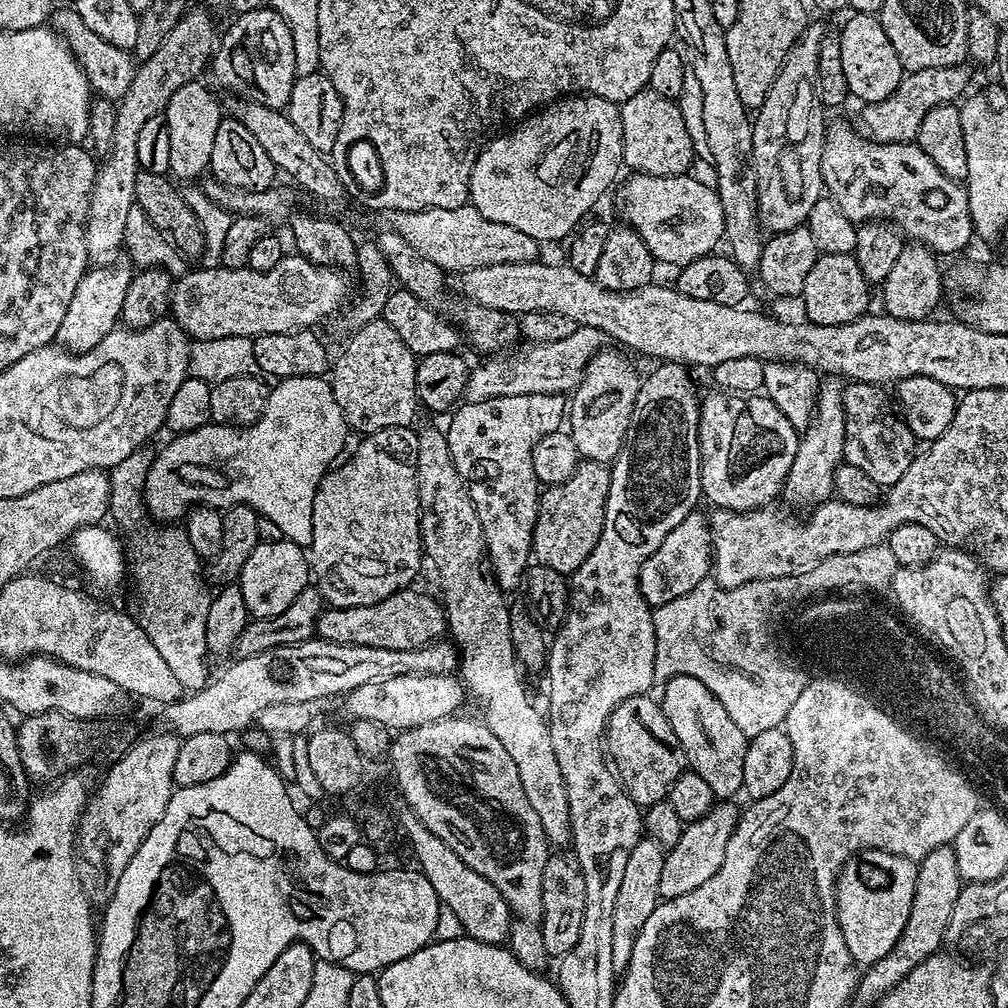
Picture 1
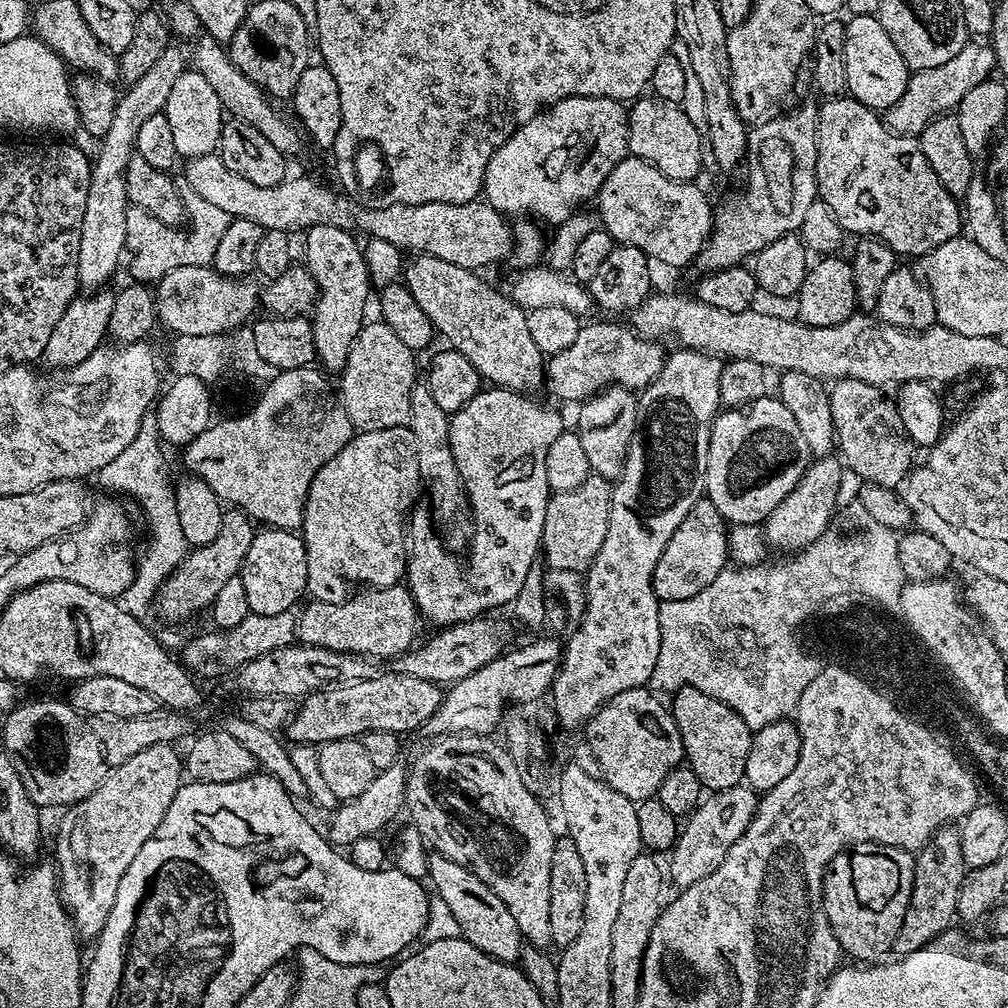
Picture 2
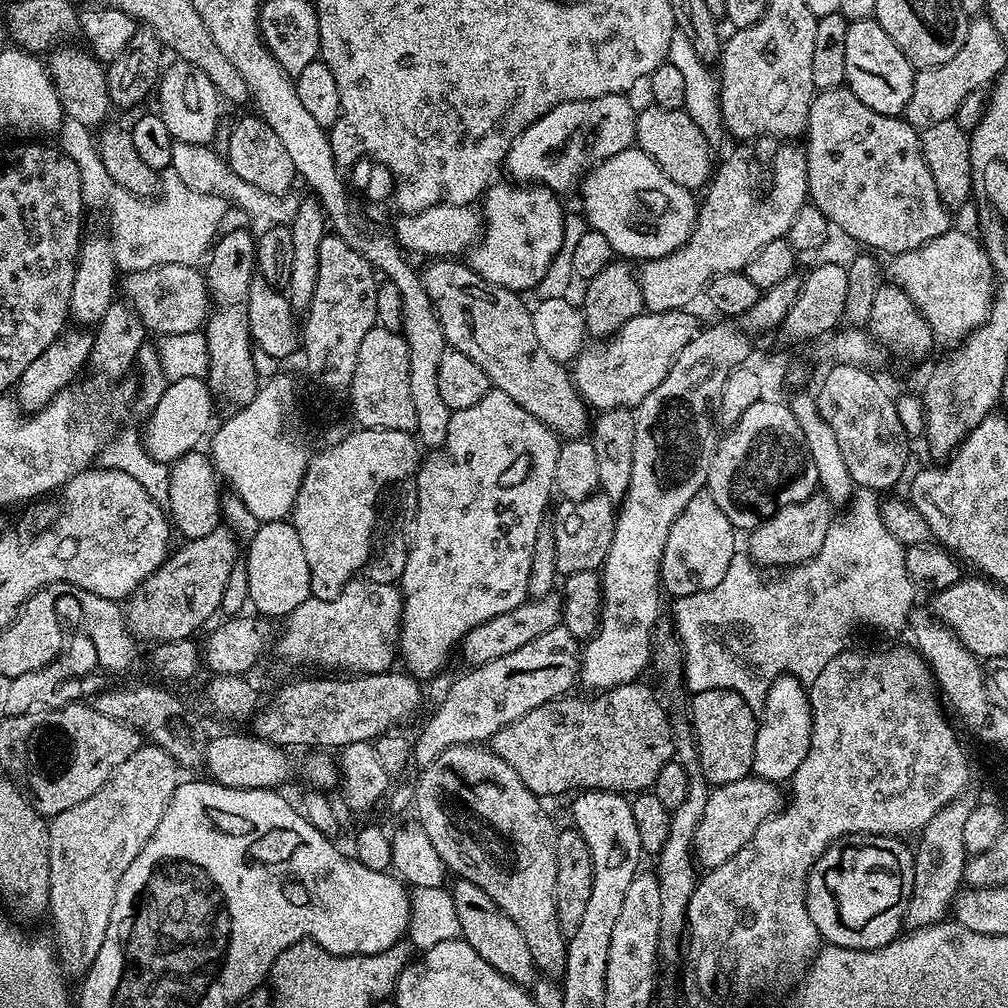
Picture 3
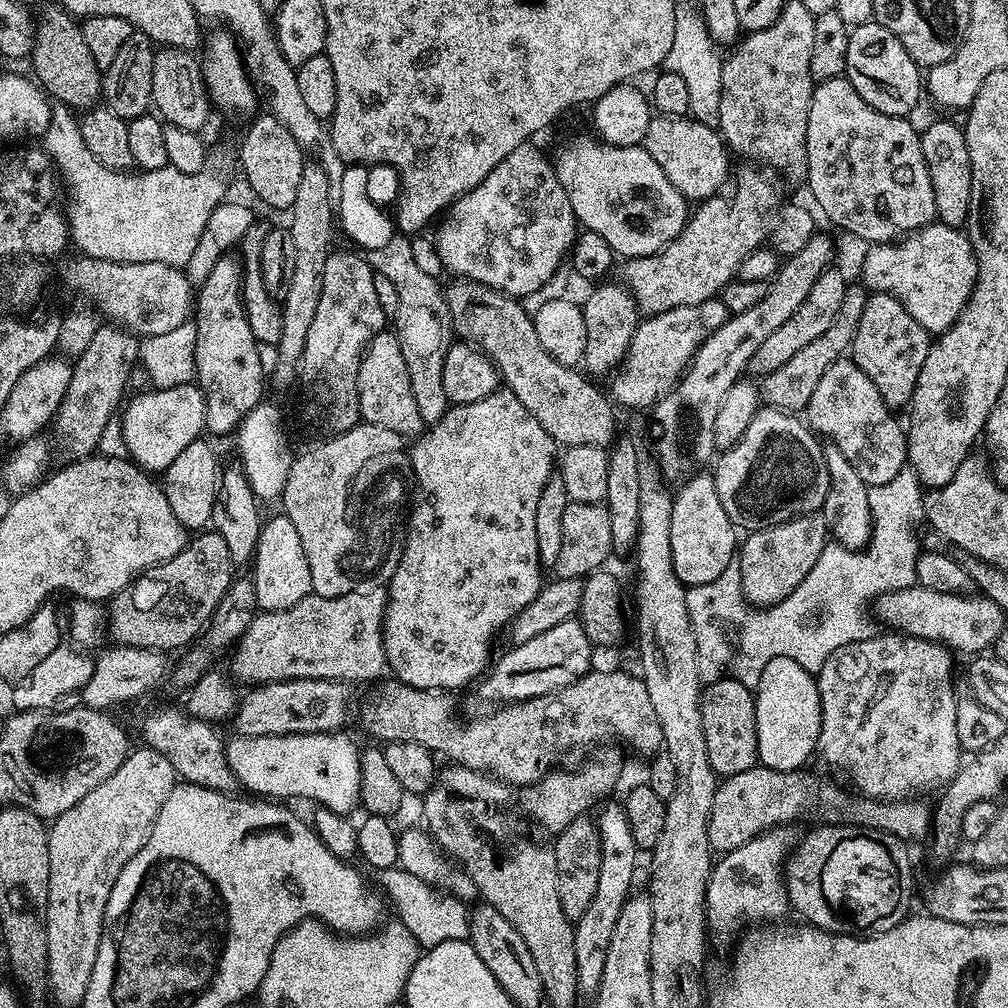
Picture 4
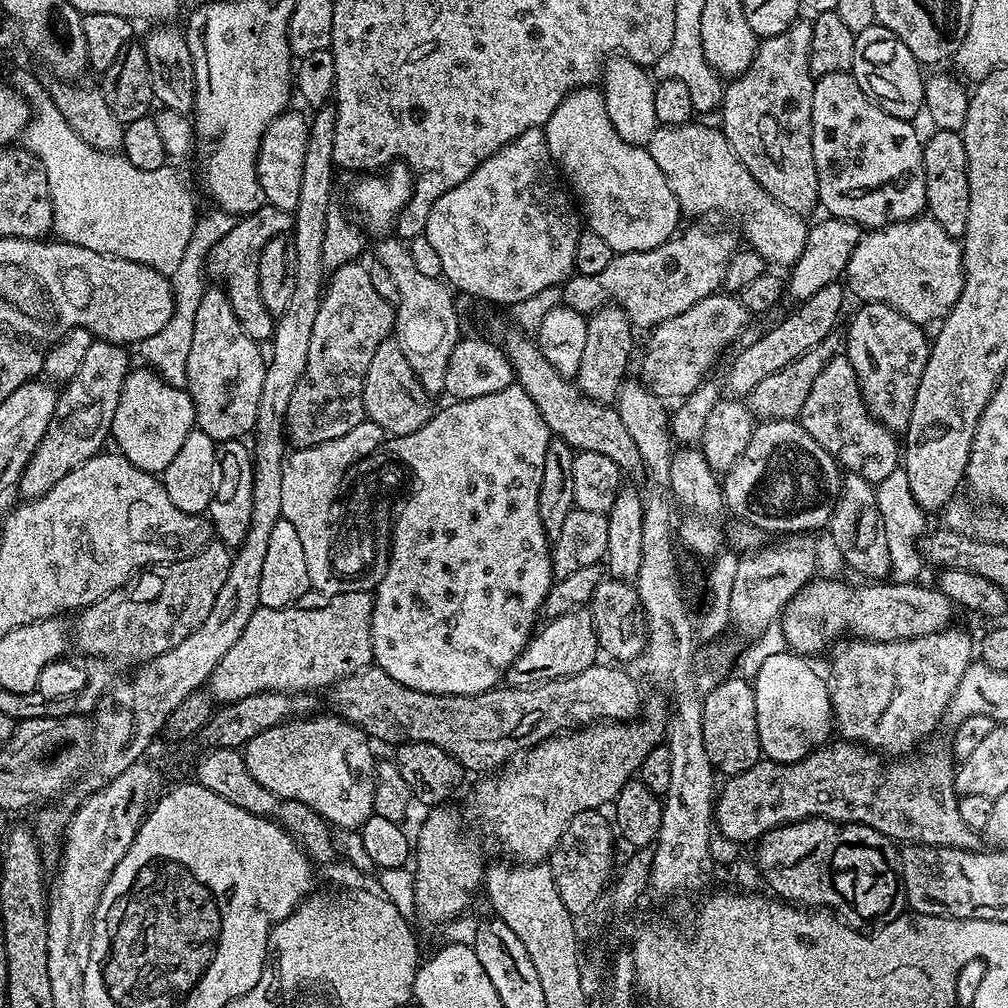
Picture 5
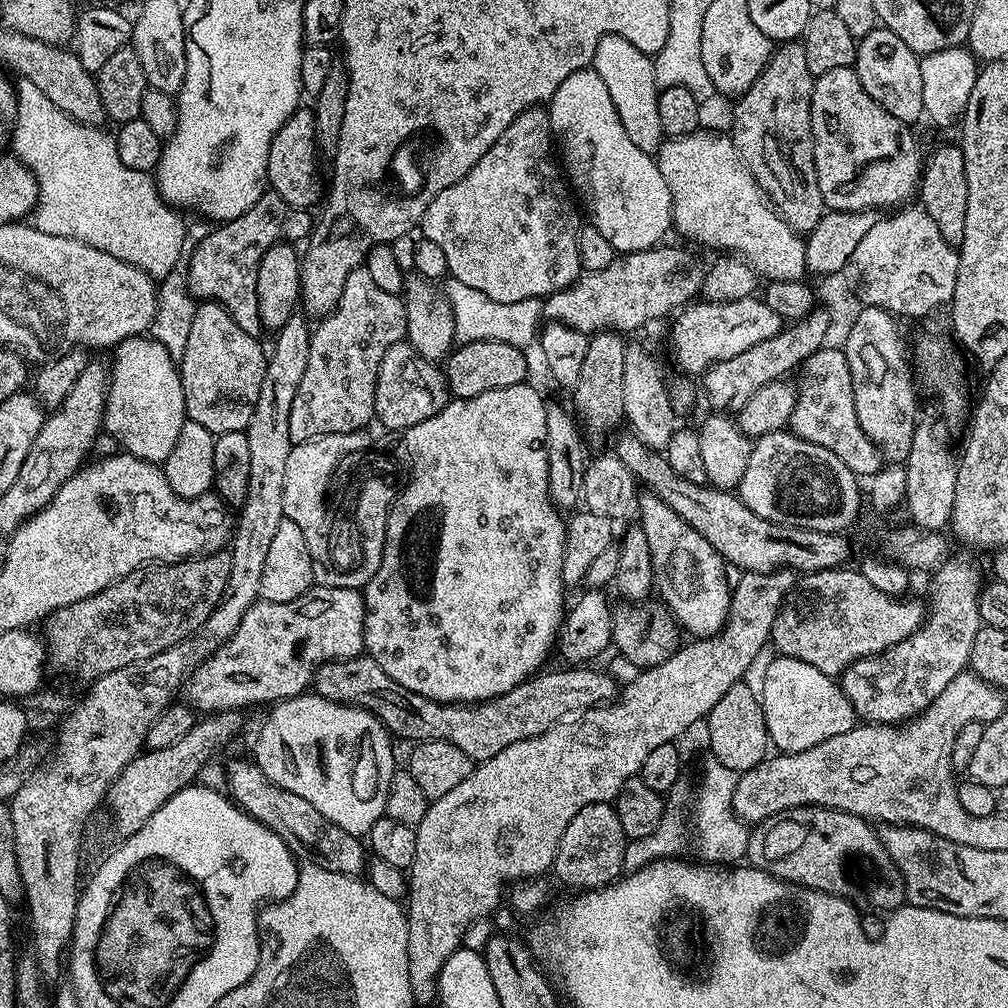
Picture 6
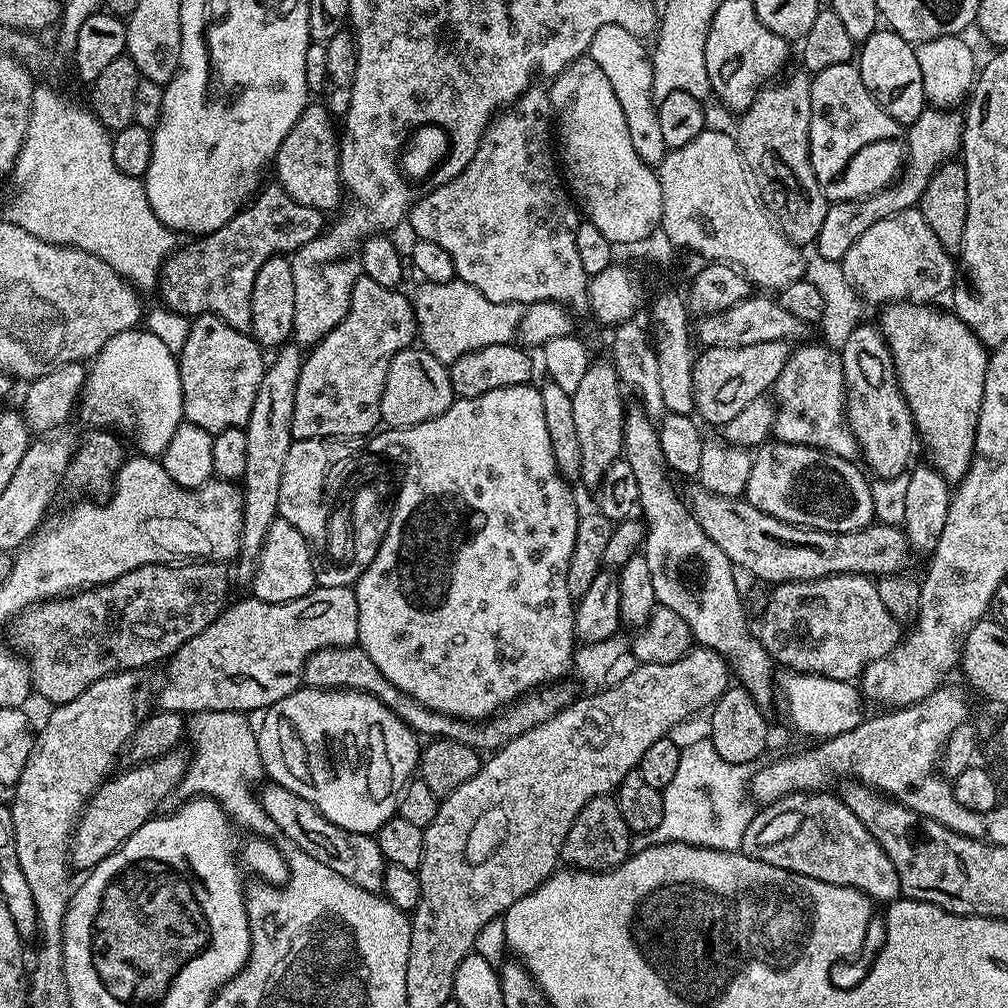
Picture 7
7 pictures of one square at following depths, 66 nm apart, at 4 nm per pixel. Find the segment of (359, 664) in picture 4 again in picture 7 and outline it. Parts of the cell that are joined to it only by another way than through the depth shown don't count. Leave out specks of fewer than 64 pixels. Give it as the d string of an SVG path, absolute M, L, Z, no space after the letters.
M315 587L302 598L290 602L262 602L255 598L229 603L224 611L194 638L190 638L170 657L172 673L160 692L159 707L166 712L195 714L197 712L259 713L274 702L286 698L301 687L306 658L314 650L342 646L358 641L358 602L351 587Z

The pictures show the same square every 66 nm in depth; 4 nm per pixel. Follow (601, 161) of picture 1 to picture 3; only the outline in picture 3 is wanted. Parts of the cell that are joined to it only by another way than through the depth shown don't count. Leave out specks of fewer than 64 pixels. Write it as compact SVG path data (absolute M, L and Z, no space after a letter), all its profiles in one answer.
M606 94L602 98L575 100L554 106L542 118L538 118L510 146L506 161L506 172L513 181L535 182L543 184L550 191L564 194L567 188L575 189L581 183L582 177L589 171L591 162L599 162L618 154L622 150L633 147L636 138L637 109L632 109L629 97L624 94Z

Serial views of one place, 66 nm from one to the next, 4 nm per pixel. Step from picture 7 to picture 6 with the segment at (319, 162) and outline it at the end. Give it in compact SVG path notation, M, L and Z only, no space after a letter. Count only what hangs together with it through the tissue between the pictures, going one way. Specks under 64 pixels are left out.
M301 106L274 134L270 142L270 154L268 155L267 183L275 195L280 196L290 206L311 209L311 204L319 205L322 200L322 184L320 188L320 176L316 173L316 113L311 107Z

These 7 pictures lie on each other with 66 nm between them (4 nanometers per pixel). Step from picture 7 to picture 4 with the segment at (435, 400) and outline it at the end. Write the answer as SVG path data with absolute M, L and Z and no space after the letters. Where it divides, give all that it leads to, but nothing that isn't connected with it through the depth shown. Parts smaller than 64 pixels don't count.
M395 331L379 332L368 343L358 370L358 406L363 423L386 426L401 438L415 438L425 431L422 414L414 402L414 390L410 390L410 374L406 374L406 362L402 362L402 346L398 346Z

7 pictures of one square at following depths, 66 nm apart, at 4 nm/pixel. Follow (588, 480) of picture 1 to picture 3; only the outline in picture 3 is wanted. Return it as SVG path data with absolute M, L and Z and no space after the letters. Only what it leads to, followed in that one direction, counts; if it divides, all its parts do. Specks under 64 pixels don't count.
M593 494L584 500L561 499L559 503L556 513L554 508L550 516L557 573L565 578L580 571L597 571L603 565L606 554L610 550L610 542L614 538L617 513L614 502L603 494Z

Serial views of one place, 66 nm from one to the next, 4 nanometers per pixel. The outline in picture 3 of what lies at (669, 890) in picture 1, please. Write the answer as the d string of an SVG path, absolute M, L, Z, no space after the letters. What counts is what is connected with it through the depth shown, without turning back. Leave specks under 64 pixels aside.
M753 774L738 778L738 782L715 785L709 791L706 810L702 810L702 820L698 822L698 830L694 834L692 850L695 863L701 869L711 870L734 858L734 854L738 854L738 850L742 850L742 846L754 838L754 830L780 811L780 790L779 783L763 780Z

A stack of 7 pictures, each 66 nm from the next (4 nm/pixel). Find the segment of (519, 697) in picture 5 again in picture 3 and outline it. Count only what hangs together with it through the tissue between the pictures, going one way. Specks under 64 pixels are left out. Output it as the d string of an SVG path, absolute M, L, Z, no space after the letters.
M633 682L623 684L617 688L610 688L601 691L599 694L592 694L589 700L583 700L580 696L565 695L559 700L551 700L518 718L514 723L507 724L500 728L491 736L490 747L502 762L506 762L522 778L522 782L536 796L547 798L547 796L556 796L559 792L564 792L567 788L576 788L575 790L603 790L605 792L618 792L621 794L639 794L645 790L651 789L653 782L658 778L658 770L662 770L664 764L673 759L676 750L676 741L674 739L673 721L668 721L668 716L664 713L664 708L660 705L660 700L644 685L644 682Z

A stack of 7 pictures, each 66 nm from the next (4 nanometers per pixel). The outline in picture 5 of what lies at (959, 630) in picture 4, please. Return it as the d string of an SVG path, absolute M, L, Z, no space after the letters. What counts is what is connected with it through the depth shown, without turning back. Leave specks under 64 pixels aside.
M814 578L802 586L802 590L790 598L778 621L785 645L803 657L815 658L847 632L853 632L853 637L862 640L894 642L934 634L953 623L954 605L936 586L923 588L920 582L860 582L864 584L852 585L840 580L820 579Z

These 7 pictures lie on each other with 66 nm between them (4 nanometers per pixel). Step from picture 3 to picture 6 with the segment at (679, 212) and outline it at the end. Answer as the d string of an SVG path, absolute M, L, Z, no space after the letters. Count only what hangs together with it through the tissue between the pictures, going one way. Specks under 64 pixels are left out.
M591 67L578 70L570 74L570 78L566 78L566 82L558 86L558 90L554 90L551 100L547 101L546 111L552 123L552 134L558 145L559 155L560 152L564 155L563 167L566 169L567 179L578 200L580 195L579 203L584 203L592 215L591 227L597 228L618 254L657 247L672 228L670 186L666 186L666 178L662 178L662 170L658 170L655 159L649 153L638 150L634 142L630 142L630 134L626 134L622 127L618 110L614 110L614 102L610 99L610 90L606 90L606 82L602 82L602 78L598 78Z

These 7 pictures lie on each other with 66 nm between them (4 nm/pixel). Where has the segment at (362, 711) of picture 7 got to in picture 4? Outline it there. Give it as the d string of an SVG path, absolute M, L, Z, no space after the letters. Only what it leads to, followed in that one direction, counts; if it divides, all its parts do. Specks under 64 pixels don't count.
M347 731L319 732L318 734L286 734L246 738L236 736L226 744L228 765L234 770L237 785L249 788L249 793L260 798L297 796L300 800L313 800L313 805L328 808L339 814L352 814L360 804L360 754L361 749L347 736Z

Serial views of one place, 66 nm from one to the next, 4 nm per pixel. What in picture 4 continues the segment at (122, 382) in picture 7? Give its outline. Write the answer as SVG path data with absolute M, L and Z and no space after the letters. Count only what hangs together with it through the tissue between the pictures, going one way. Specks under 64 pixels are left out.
M192 382L149 391L127 401L129 404L123 409L122 438L133 463L142 470L163 472L190 442L199 439L205 431L205 396Z

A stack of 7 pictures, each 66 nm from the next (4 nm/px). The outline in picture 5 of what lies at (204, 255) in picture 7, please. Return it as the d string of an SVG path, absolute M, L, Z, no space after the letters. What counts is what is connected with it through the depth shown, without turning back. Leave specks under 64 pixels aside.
M265 203L264 207L248 216L239 217L234 228L208 252L207 275L224 280L220 282L230 298L230 306L234 306L234 314L238 314L238 322L242 322L246 334L250 334L250 338L257 342L271 340L274 327L274 318L270 310L262 306L262 294L258 290L258 258L270 238L291 233L293 223L293 213Z

